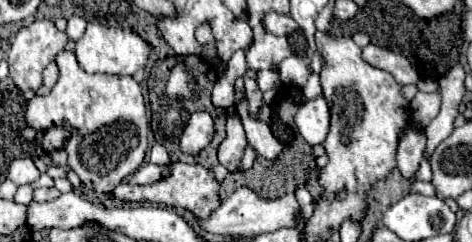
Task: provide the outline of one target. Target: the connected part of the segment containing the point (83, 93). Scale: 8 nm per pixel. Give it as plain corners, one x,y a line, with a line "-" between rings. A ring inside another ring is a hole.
60,52
56,56
60,68
60,78
48,96
34,96
26,108
28,126
44,132
52,126
66,126
68,138
64,152
68,154
68,166
74,172
88,172
88,182
96,192
112,192
124,178
134,174
146,154
146,136
148,136
148,118
146,106
142,100
142,90
138,82
130,76
106,76
106,74
86,74
72,52

